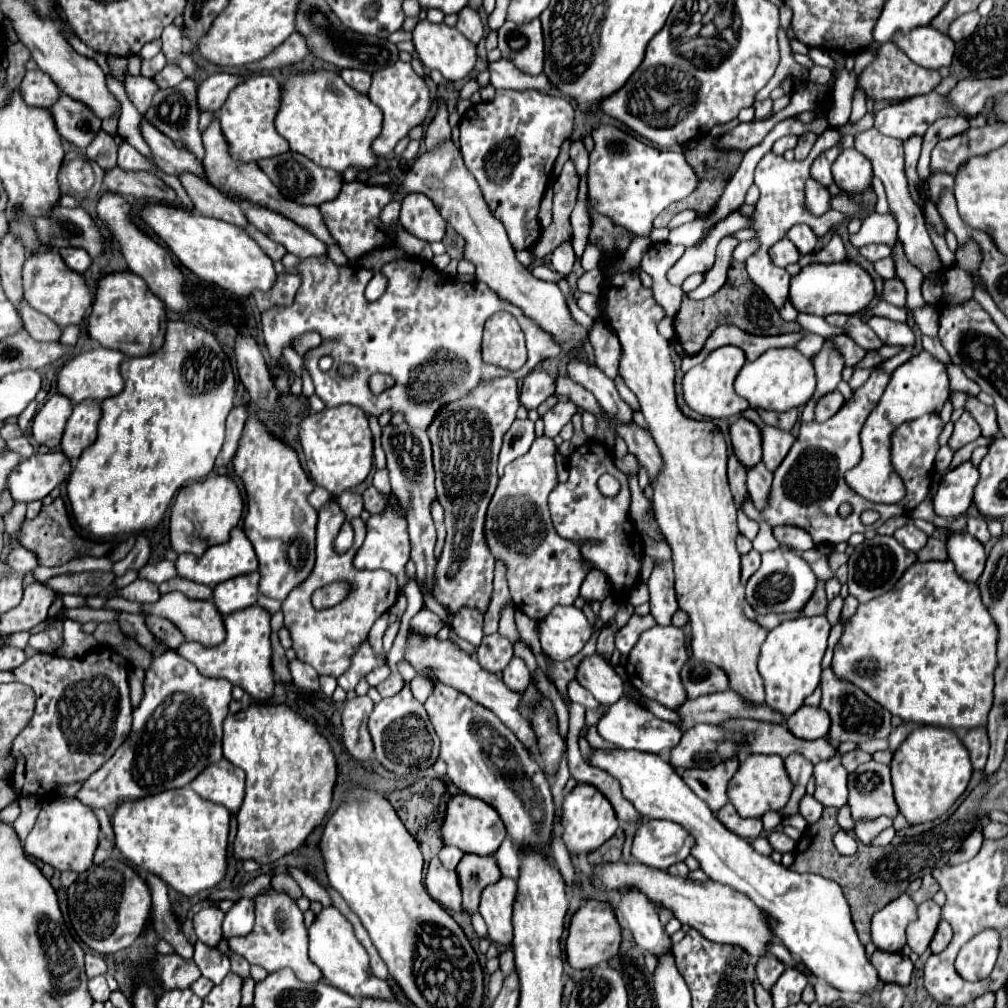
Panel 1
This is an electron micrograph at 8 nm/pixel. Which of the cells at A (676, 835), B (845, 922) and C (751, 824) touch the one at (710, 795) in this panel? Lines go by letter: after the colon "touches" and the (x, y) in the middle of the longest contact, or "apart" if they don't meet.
A: apart
B: touches (696, 794)
C: touches (722, 806)

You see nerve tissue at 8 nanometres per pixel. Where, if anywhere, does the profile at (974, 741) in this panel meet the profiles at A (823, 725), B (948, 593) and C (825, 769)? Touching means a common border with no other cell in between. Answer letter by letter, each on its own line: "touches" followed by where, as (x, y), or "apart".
A: apart
B: touches (973, 728)
C: apart

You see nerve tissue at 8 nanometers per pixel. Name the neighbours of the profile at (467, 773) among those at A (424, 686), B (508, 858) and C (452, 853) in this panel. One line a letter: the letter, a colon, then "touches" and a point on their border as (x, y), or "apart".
A: touches (431, 685)
B: touches (513, 841)
C: apart

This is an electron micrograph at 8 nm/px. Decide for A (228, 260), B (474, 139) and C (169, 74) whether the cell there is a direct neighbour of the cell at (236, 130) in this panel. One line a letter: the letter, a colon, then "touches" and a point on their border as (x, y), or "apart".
A: apart
B: apart
C: apart

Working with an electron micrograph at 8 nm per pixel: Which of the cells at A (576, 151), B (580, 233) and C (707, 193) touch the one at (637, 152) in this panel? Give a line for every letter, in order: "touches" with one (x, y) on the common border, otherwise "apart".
A: touches (589, 163)
B: touches (587, 187)
C: touches (693, 191)

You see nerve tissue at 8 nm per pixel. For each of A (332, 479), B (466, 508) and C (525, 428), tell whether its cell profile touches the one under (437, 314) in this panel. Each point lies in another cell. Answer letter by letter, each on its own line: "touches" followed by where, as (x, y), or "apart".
A: touches (351, 404)
B: touches (470, 392)
C: apart

